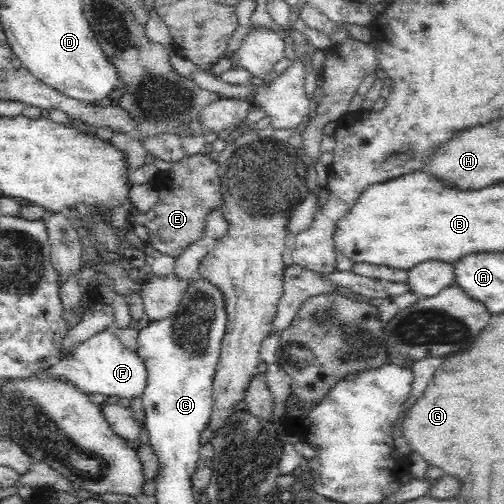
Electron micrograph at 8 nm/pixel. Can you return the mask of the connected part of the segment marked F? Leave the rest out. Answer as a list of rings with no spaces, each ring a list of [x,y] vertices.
[[[113,329],[102,330],[90,339],[73,345],[68,354],[61,354],[60,360],[44,370],[54,378],[68,379],[80,392],[99,393],[106,397],[123,397],[131,401],[140,399],[146,384],[146,367],[133,350],[126,349],[113,334]]]

